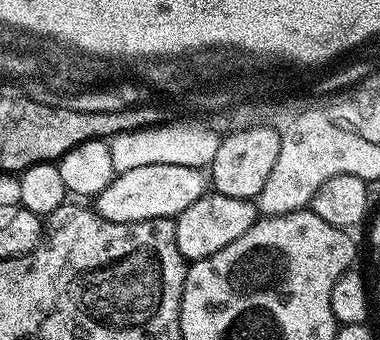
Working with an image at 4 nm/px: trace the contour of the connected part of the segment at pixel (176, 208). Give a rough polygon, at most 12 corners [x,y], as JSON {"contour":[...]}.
{"contour":[[136,166],[94,208],[110,222],[171,220],[205,196],[202,168]]}

